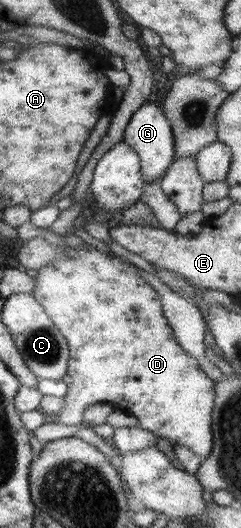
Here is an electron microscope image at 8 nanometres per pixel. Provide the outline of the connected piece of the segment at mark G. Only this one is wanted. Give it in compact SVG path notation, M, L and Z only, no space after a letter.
M142 103L132 113L130 121L126 123L124 133L122 133L122 141L126 142L138 155L140 173L142 173L145 183L161 178L167 167L173 162L174 140L171 133L170 124L162 109L152 103Z

